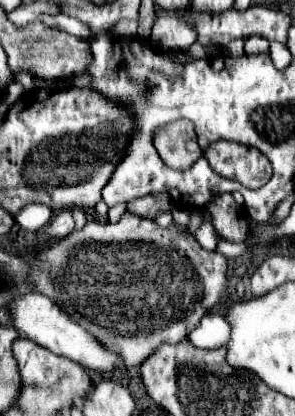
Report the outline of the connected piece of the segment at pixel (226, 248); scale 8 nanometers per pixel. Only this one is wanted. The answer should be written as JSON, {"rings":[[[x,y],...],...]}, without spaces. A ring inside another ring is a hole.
{"rings":[[[225,239],[219,241],[217,251],[223,253],[227,259],[235,259],[235,257],[245,255],[245,247],[243,247],[243,243],[231,243],[231,241],[225,241]]]}

